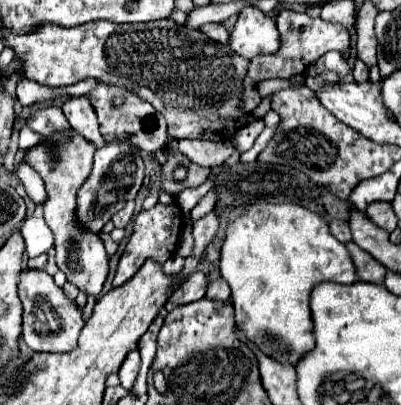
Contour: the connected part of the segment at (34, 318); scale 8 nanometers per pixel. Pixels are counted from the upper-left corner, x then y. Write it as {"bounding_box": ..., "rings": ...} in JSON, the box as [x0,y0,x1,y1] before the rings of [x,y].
{"bounding_box":[18,269,84,353],"rings":[[[24,269],[20,273],[18,295],[24,305],[24,331],[22,337],[26,345],[34,351],[48,353],[66,353],[76,347],[76,339],[80,329],[84,327],[84,309],[78,307],[74,299],[70,299],[62,287],[58,287],[46,271]]]}

